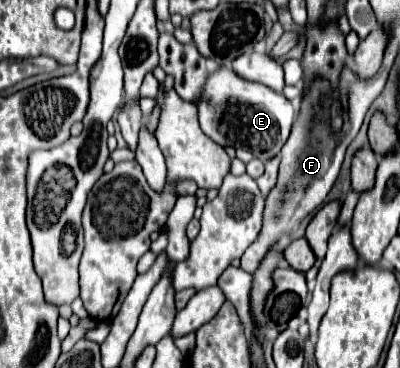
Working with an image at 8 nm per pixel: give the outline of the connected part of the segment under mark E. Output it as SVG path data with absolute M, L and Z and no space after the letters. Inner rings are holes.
M228 66L216 68L210 78L206 78L202 102L196 102L196 106L200 128L210 140L218 142L222 148L232 146L236 150L250 150L260 160L270 160L280 152L296 116L294 106L282 94L262 86L260 82L238 78L238 74Z

